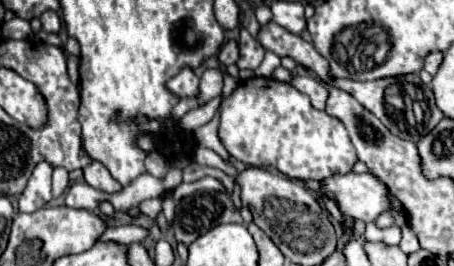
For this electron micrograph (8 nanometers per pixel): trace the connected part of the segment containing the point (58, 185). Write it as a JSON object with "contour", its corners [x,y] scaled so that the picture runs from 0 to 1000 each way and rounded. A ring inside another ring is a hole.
{"contour":[[[119,632],[119,654],[115,654],[115,737],[128,744],[145,707],[150,707],[150,639]]]}

